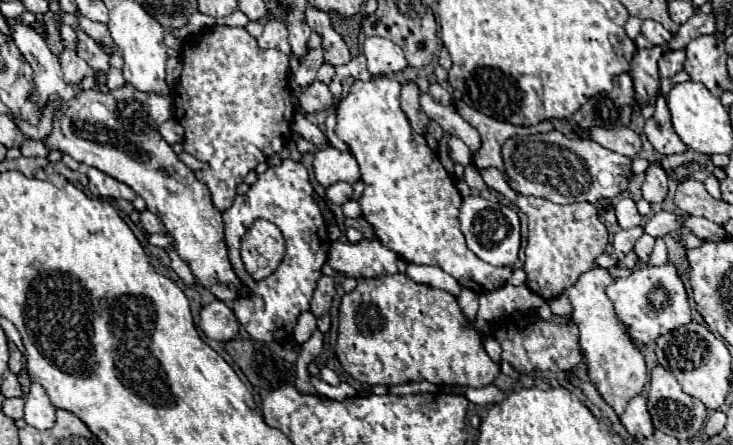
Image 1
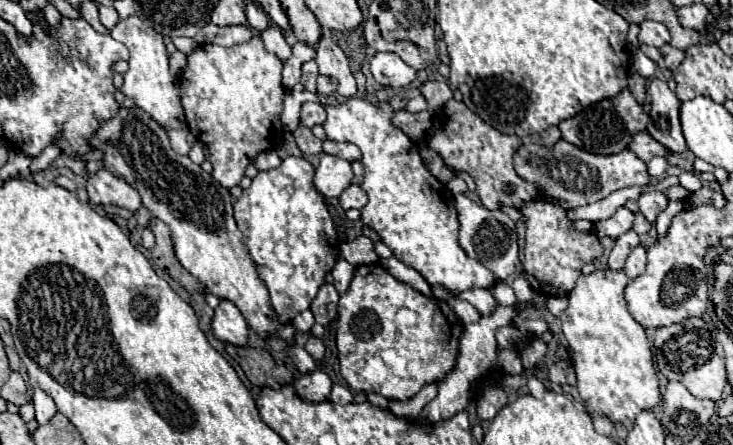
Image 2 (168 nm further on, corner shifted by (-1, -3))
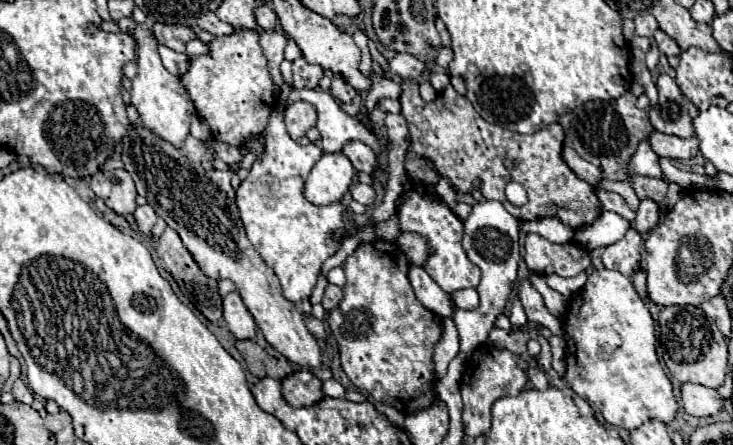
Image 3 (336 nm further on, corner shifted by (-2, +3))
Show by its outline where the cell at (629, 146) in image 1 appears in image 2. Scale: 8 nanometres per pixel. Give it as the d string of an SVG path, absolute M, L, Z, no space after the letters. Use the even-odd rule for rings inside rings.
M639 132L631 138L627 150L631 150L637 158L641 158L643 162L649 162L653 156L665 156L667 148L663 148L657 140L653 140L647 132Z

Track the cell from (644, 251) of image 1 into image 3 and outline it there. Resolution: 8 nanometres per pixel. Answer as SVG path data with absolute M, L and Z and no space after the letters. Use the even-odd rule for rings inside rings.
M640 268L640 270L636 270L636 274L634 274L632 282L634 282L634 288L636 288L638 296L646 302L646 300L648 300L648 292L646 292L646 272L644 272L642 268Z

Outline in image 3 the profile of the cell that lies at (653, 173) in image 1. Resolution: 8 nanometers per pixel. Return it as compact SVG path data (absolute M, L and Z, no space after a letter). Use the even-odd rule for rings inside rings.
M642 200L640 208L636 212L636 218L634 218L634 222L630 226L636 232L646 234L646 232L650 232L658 224L658 220L660 220L658 218L658 204L654 200Z

